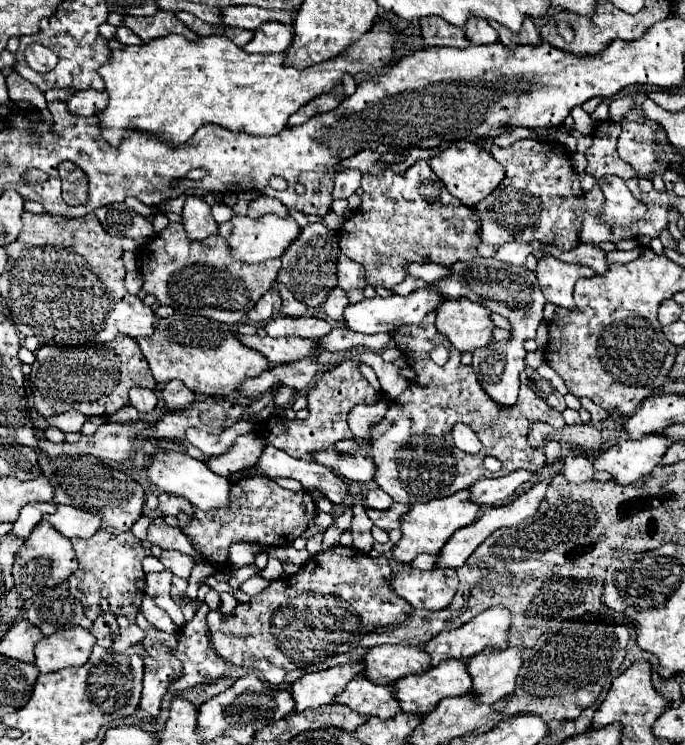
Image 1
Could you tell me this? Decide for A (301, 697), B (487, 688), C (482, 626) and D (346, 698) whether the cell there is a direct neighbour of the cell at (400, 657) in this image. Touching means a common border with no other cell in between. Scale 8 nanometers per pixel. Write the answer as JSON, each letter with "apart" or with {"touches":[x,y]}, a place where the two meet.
{"A":{"touches":[363,665]},"B":"apart","C":{"touches":[427,654]},"D":{"touches":[374,682]}}

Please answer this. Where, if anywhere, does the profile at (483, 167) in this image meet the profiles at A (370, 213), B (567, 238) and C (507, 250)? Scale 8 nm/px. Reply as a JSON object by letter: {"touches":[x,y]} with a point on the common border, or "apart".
{"A":{"touches":[447,188]},"B":{"touches":[499,183]},"C":"apart"}

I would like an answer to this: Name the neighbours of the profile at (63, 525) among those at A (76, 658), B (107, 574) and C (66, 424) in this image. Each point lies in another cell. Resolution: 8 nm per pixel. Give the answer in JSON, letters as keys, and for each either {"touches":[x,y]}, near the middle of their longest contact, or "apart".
{"A":"apart","B":{"touches":[86,538]},"C":"apart"}

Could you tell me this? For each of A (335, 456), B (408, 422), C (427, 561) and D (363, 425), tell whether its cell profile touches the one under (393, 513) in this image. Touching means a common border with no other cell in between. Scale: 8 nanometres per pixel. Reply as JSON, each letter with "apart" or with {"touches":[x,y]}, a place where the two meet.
{"A":"apart","B":{"touches":[402,503]},"C":"apart","D":"apart"}

